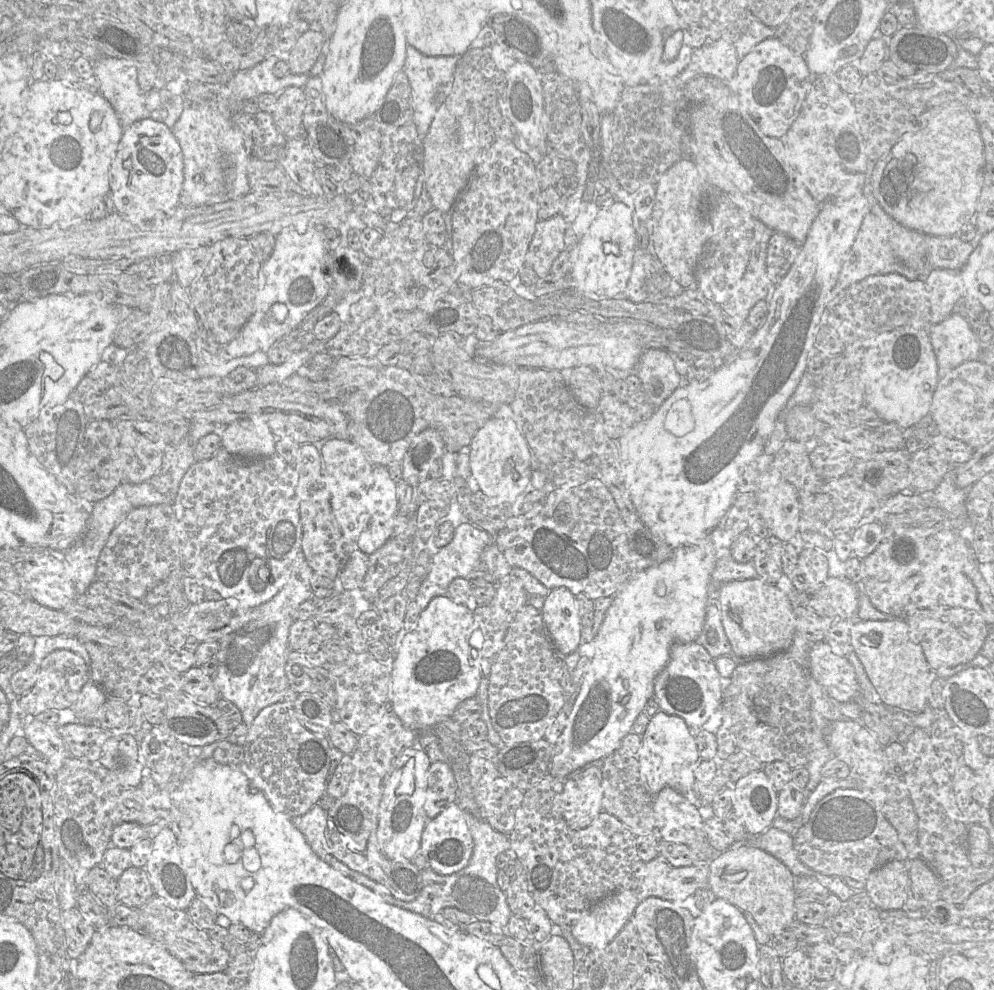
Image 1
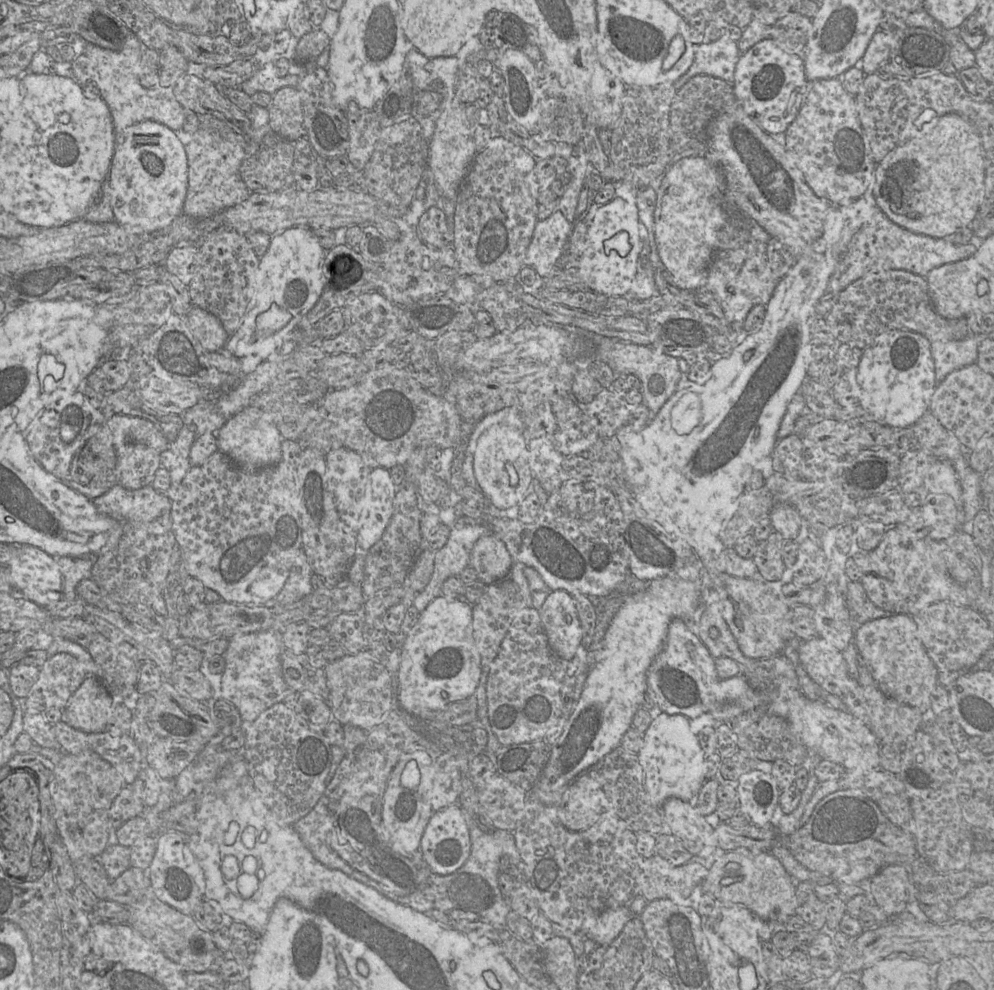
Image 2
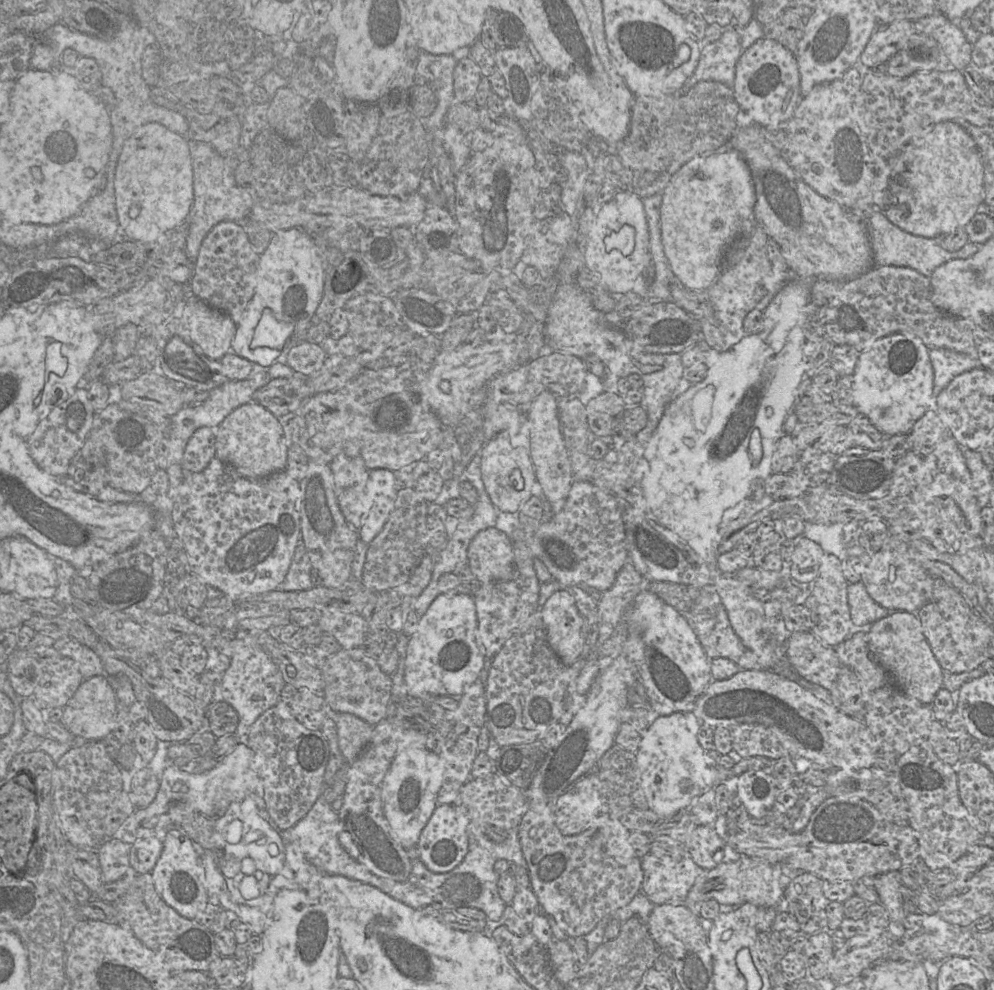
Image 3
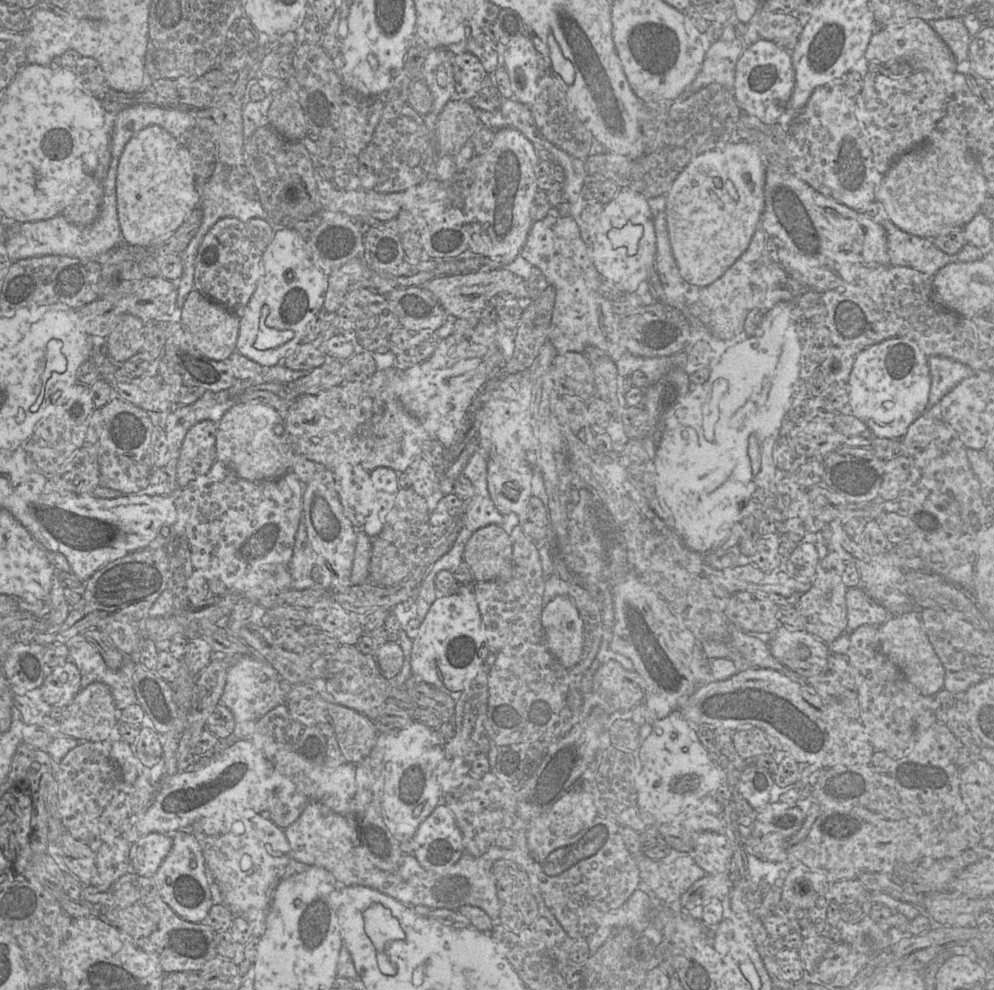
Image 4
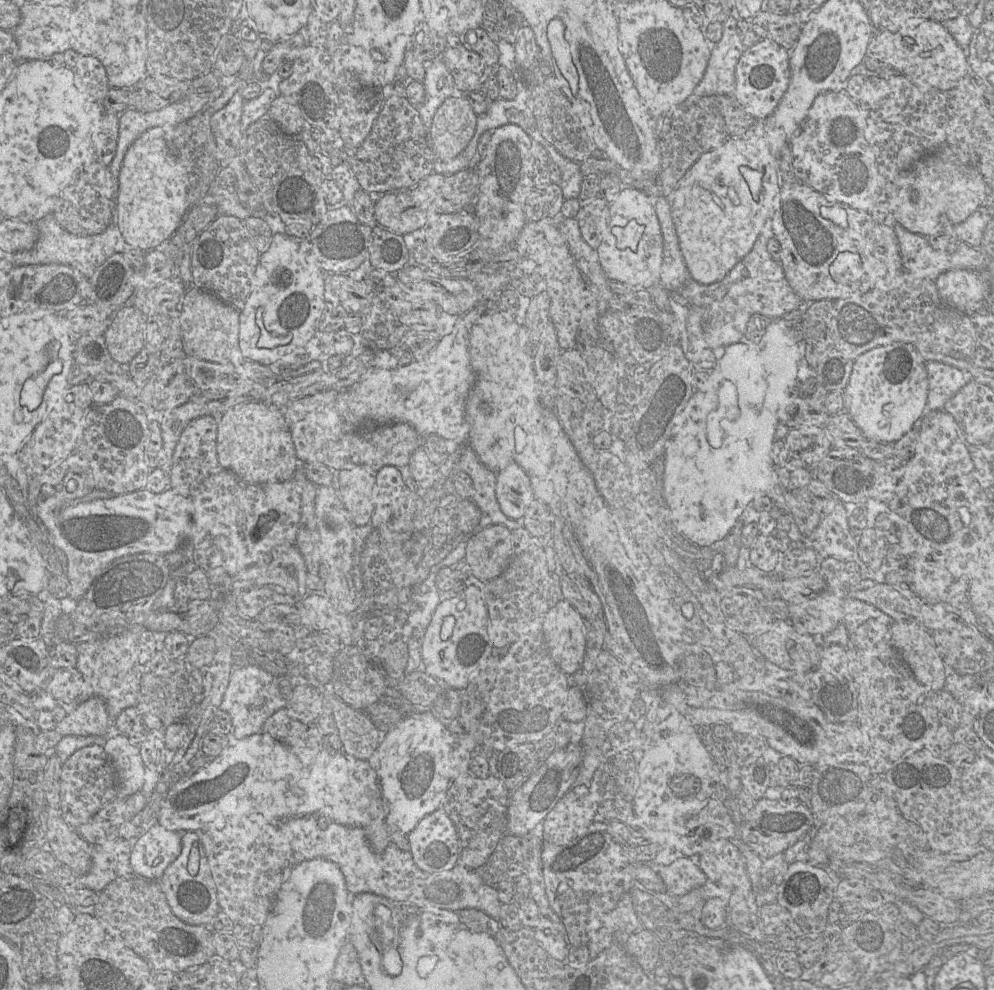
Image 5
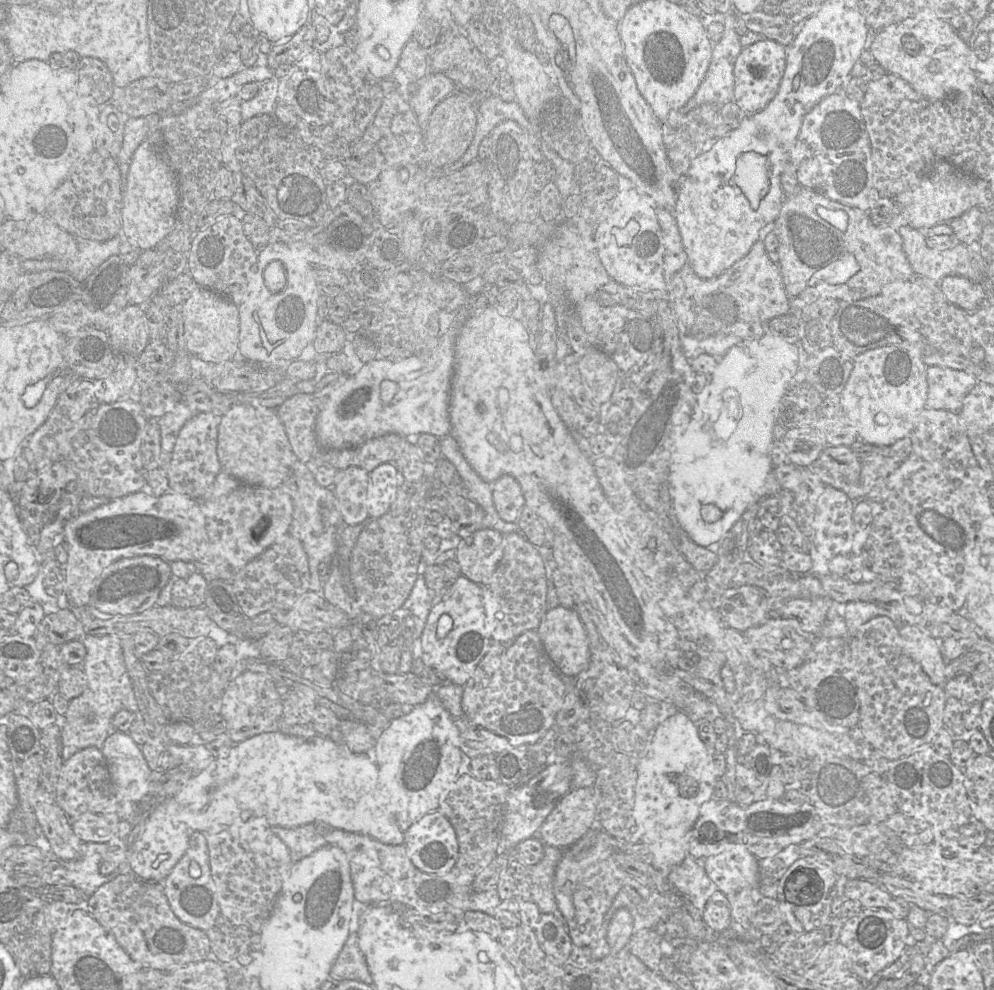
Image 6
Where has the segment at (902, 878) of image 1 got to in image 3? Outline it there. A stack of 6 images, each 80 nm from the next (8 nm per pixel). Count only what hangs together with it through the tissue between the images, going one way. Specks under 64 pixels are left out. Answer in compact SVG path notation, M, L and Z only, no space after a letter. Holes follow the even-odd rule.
M890 871L875 877L873 887L879 896L879 903L888 913L888 918L893 923L902 924L907 914L904 910L906 887L900 881L899 871Z

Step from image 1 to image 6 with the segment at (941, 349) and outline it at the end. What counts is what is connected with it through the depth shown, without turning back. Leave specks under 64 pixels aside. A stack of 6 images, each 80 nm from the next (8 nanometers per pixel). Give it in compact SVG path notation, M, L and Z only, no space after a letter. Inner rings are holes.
M928 366L926 379L925 407L955 413L961 409L964 398L977 383L977 379L967 372L942 366Z

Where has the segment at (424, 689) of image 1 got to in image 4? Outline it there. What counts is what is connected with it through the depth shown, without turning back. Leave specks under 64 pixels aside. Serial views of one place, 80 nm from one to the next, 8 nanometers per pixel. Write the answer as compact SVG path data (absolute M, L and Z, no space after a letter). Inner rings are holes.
M474 592L454 593L449 596L437 597L423 619L416 637L412 641L412 676L448 693L454 700L458 698L461 692L476 677L490 654Z

